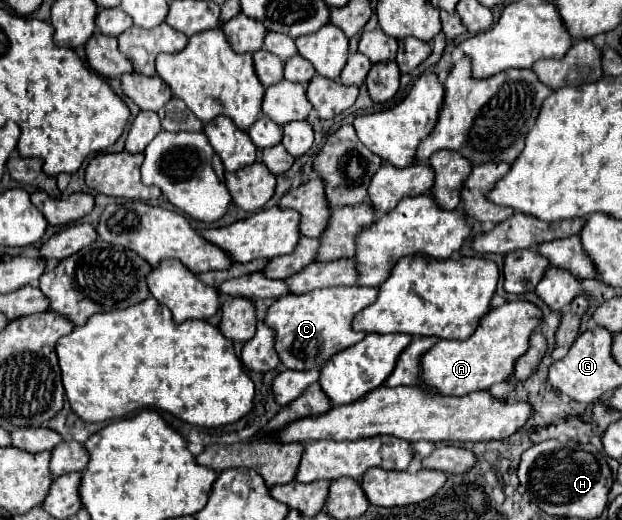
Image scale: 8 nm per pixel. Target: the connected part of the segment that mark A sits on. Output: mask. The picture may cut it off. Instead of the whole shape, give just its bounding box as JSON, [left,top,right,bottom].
[421,301,543,395]

